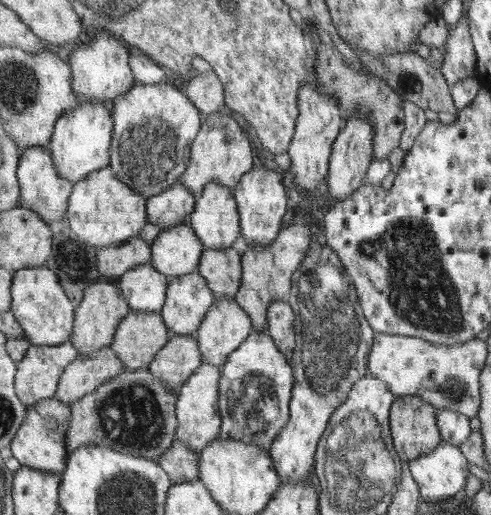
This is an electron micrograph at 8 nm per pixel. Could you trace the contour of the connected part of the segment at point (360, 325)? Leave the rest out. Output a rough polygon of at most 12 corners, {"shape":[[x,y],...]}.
{"shape":[[313,244],[287,302],[291,419],[270,449],[314,475],[332,415],[369,372],[376,331],[340,254]]}

